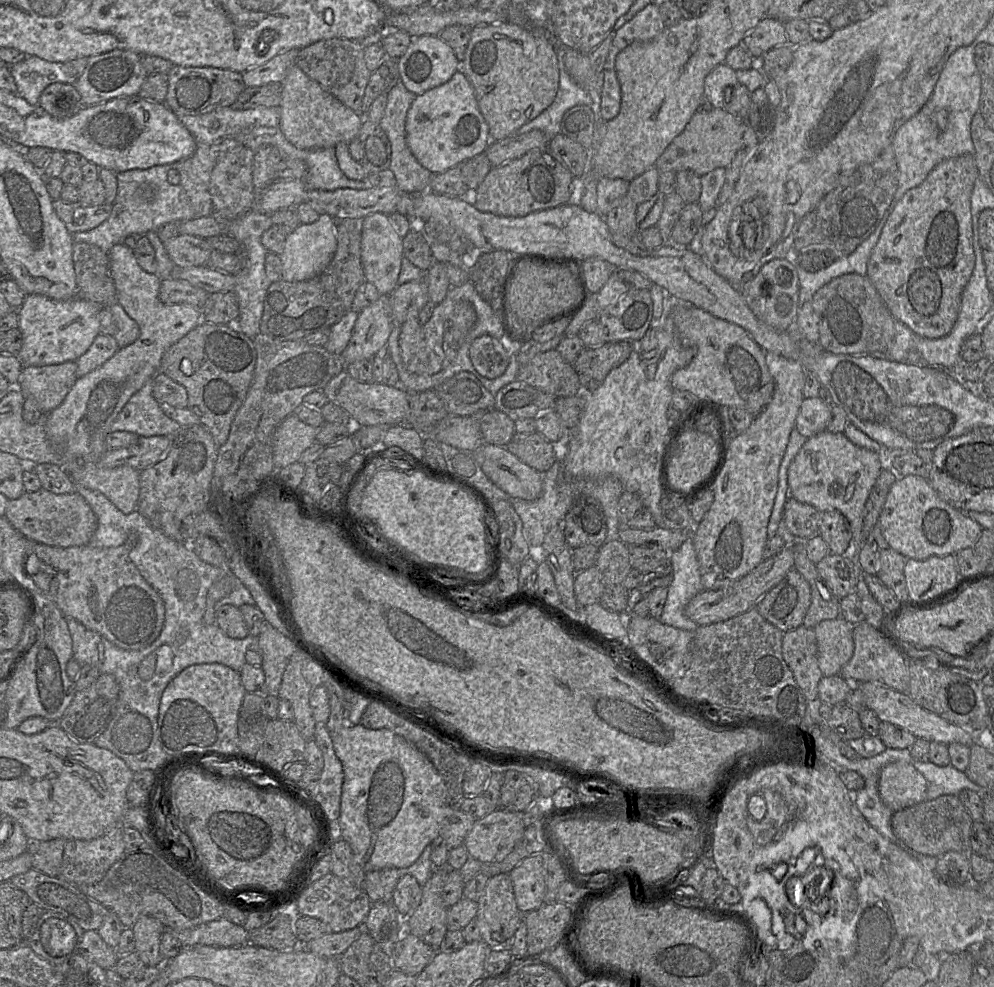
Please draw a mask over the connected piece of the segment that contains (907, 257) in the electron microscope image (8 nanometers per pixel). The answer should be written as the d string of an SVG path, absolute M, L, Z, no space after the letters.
M973 155L939 162L919 186L907 191L898 201L868 260L866 276L892 316L922 337L942 338L951 332L957 321L962 294L975 264L970 197L977 178Z

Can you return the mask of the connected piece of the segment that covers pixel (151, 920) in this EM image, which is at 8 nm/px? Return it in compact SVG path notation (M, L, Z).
M141 916L131 929L135 936L135 952L149 968L160 968L165 962L160 952L164 925L155 917Z

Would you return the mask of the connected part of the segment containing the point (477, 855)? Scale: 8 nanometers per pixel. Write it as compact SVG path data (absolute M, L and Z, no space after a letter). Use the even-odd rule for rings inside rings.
M497 808L484 817L475 820L463 844L471 858L483 863L501 862L522 838L525 828L523 812L505 811Z

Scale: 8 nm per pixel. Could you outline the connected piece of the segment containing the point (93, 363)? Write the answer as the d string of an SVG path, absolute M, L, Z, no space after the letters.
M101 333L97 335L89 349L75 360L77 377L83 377L104 364L118 349L118 344L113 336Z

